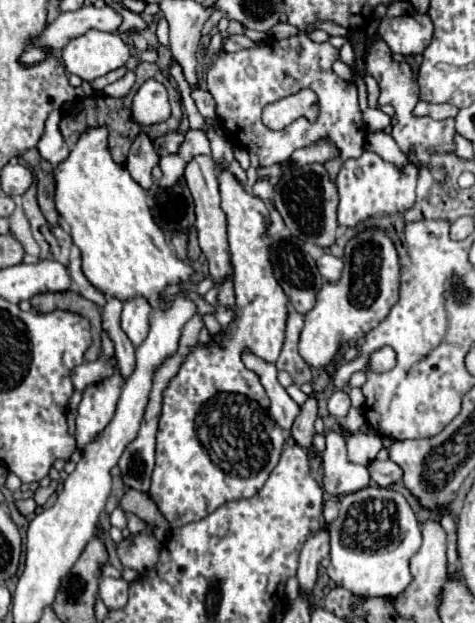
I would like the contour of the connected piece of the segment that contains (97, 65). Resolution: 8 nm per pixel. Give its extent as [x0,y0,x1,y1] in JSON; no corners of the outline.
[63,30,129,82]

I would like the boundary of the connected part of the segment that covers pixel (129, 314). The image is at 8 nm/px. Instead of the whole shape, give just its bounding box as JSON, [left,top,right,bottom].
[121,298,151,346]

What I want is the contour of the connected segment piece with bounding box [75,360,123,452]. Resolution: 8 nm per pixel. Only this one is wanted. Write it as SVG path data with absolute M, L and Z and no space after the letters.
M111 360L111 364L115 368L115 374L109 380L89 386L83 392L83 400L79 404L79 416L77 416L77 432L75 432L79 452L83 452L85 446L105 430L105 426L111 422L115 414L123 380L121 374L117 372L115 360Z

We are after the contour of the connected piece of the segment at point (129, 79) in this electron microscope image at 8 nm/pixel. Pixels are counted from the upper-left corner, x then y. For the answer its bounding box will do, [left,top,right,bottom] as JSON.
[103,70,135,98]

